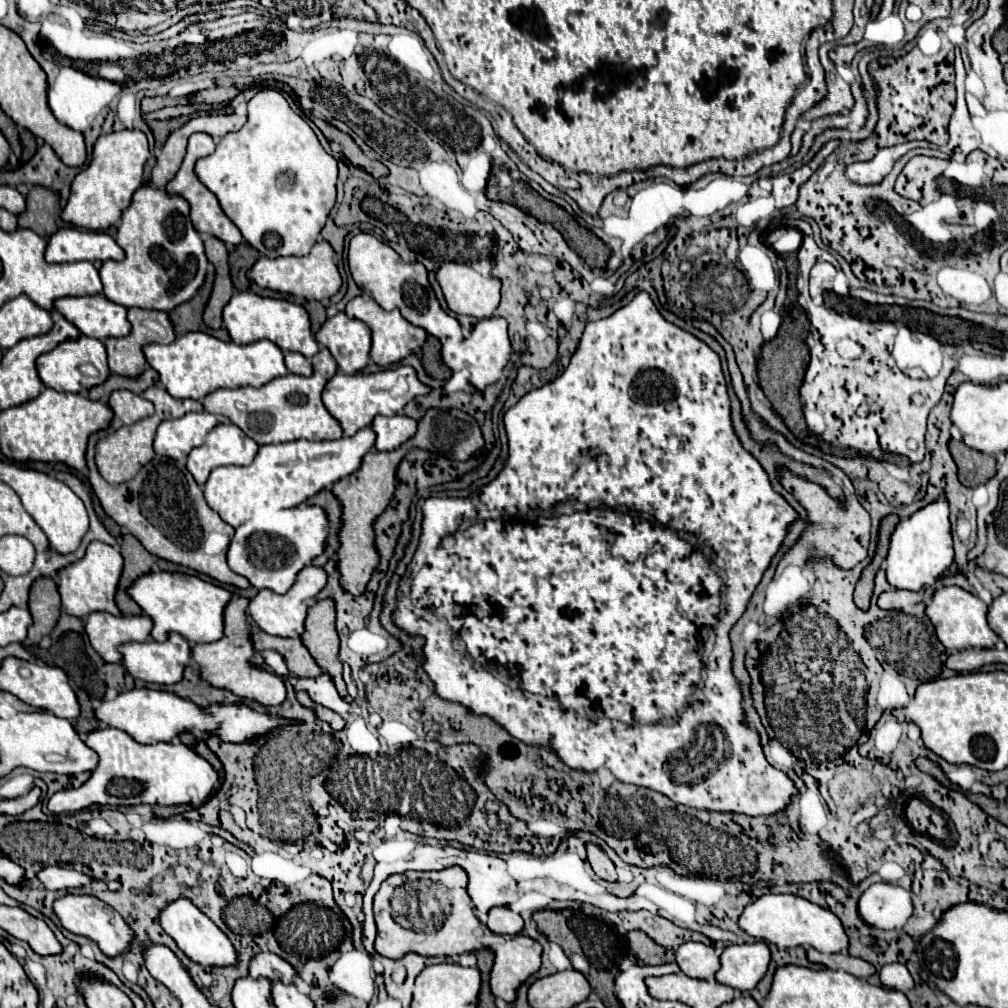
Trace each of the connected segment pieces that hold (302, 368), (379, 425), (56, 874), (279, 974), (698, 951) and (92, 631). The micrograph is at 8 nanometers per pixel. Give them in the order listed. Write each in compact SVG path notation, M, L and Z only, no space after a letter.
M286 353L286 367L290 373L296 373L296 375L310 375L312 373L310 359L306 359L300 353Z
M378 415L372 423L372 429L378 435L376 449L392 451L392 449L400 447L402 443L406 443L406 439L410 439L416 433L418 421L412 417L406 417L406 415L392 415L392 417Z
M58 865L40 869L38 879L44 883L46 889L72 889L72 887L82 887L82 885L92 883L92 877L78 873L74 869L58 867Z
M258 953L256 957L252 957L248 971L250 971L250 977L266 977L270 981L294 983L296 979L292 965L288 965L284 959L280 959L274 953Z
M684 943L676 949L676 963L682 973L692 979L714 979L720 969L720 959L712 947L704 943Z
M90 613L86 619L86 633L92 647L102 655L108 663L120 663L122 653L118 647L130 641L146 641L150 639L152 619L148 615L126 617L112 613Z

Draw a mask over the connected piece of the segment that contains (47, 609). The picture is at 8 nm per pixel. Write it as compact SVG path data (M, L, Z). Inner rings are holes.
M44 577L36 579L30 589L30 613L34 617L34 625L28 629L28 639L32 643L40 643L42 637L50 635L50 631L56 627L60 617L60 593L54 579L46 577L46 601L44 601Z

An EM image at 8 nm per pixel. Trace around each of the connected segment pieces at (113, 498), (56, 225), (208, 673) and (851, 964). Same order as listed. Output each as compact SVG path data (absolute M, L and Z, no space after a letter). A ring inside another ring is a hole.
M114 391L110 395L110 409L114 413L110 425L106 431L98 431L90 437L88 441L88 451L86 451L86 465L88 465L88 481L92 485L92 491L96 493L102 509L106 515L110 515L120 527L130 531L152 555L190 567L198 573L204 573L220 583L228 583L234 587L250 587L250 581L238 573L234 573L228 563L226 563L226 553L218 555L208 555L204 551L204 539L210 533L226 533L232 537L234 529L220 519L216 511L212 511L204 499L202 489L190 475L184 463L172 461L170 457L156 457L152 459L140 473L130 479L128 483L112 485L104 481L96 469L94 463L94 443L104 437L114 433L122 425L132 425L144 417L150 417L154 413L154 405L146 401L142 395L136 395L132 391ZM162 481L162 487L160 487Z
M32 187L26 197L26 211L18 215L18 225L48 239L66 223L60 219L60 197L52 189Z
M234 595L230 605L224 611L224 637L214 643L204 645L192 645L192 659L200 665L200 675L214 687L228 689L240 699L258 701L260 705L280 705L286 699L286 683L280 675L264 671L260 665L254 665L250 659L254 655L254 647L244 639L244 635L250 633L250 625L246 619L250 599L244 599L240 595Z
M808 947L806 953L808 953L808 961L810 961L810 963L820 963L820 965L824 965L824 967L828 967L828 969L842 969L842 971L858 977L858 979L866 979L866 977L870 977L870 975L876 973L874 965L870 965L870 963L864 961L864 959L852 957L852 955L848 955L848 953L826 955L826 953L820 953L820 951L812 949L812 947Z

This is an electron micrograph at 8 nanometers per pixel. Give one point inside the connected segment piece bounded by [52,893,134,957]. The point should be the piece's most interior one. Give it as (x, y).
(86, 915)

